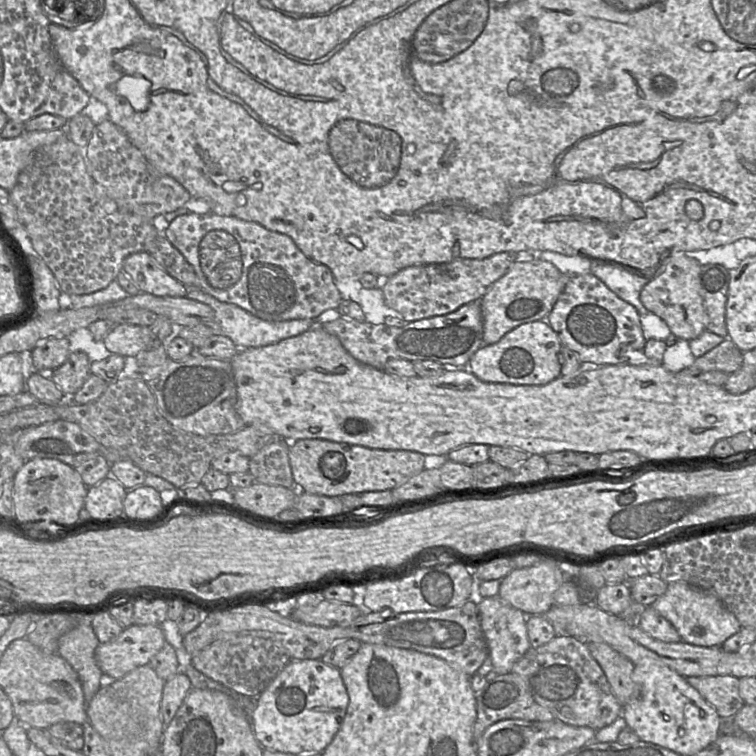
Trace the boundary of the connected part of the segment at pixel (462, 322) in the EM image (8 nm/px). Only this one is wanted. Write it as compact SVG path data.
M480 301L468 303L445 315L407 322L403 327L359 322L340 315L326 317L320 325L339 338L343 347L356 360L382 370L389 359L432 360L441 363L445 368L460 368L466 365L483 345Z

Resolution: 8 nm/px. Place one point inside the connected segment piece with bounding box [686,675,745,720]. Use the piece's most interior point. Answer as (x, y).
(722, 691)

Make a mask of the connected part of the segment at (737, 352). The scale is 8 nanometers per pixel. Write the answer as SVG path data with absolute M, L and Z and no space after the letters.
M731 339L725 340L701 357L693 365L701 371L721 371L732 374L742 367L743 353Z

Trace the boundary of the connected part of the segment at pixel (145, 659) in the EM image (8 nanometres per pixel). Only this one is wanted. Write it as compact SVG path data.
M132 624L116 639L99 644L95 650L96 663L106 680L117 680L137 667L149 664L165 643L160 625Z

